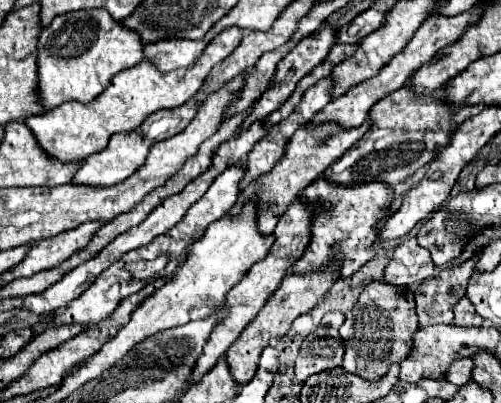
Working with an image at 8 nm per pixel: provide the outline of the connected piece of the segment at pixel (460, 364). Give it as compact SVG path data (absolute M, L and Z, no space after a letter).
M461 358L461 360L455 360L451 364L451 372L447 372L447 380L461 386L465 384L467 380L471 380L471 360L469 358Z

